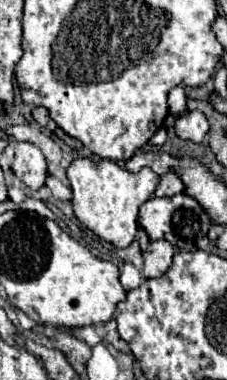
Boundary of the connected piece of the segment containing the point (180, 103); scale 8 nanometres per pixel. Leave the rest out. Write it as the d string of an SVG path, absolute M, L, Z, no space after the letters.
M178 85L178 87L174 87L172 91L170 91L170 95L168 95L168 107L170 107L170 113L174 113L174 115L178 115L178 113L182 113L184 109L186 109L186 89L182 87L182 85Z

